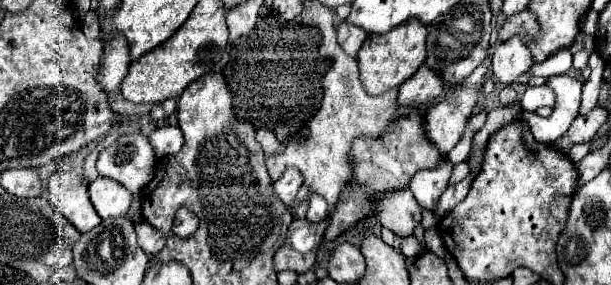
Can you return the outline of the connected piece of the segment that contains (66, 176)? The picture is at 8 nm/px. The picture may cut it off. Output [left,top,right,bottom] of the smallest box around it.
[49,171,101,234]

